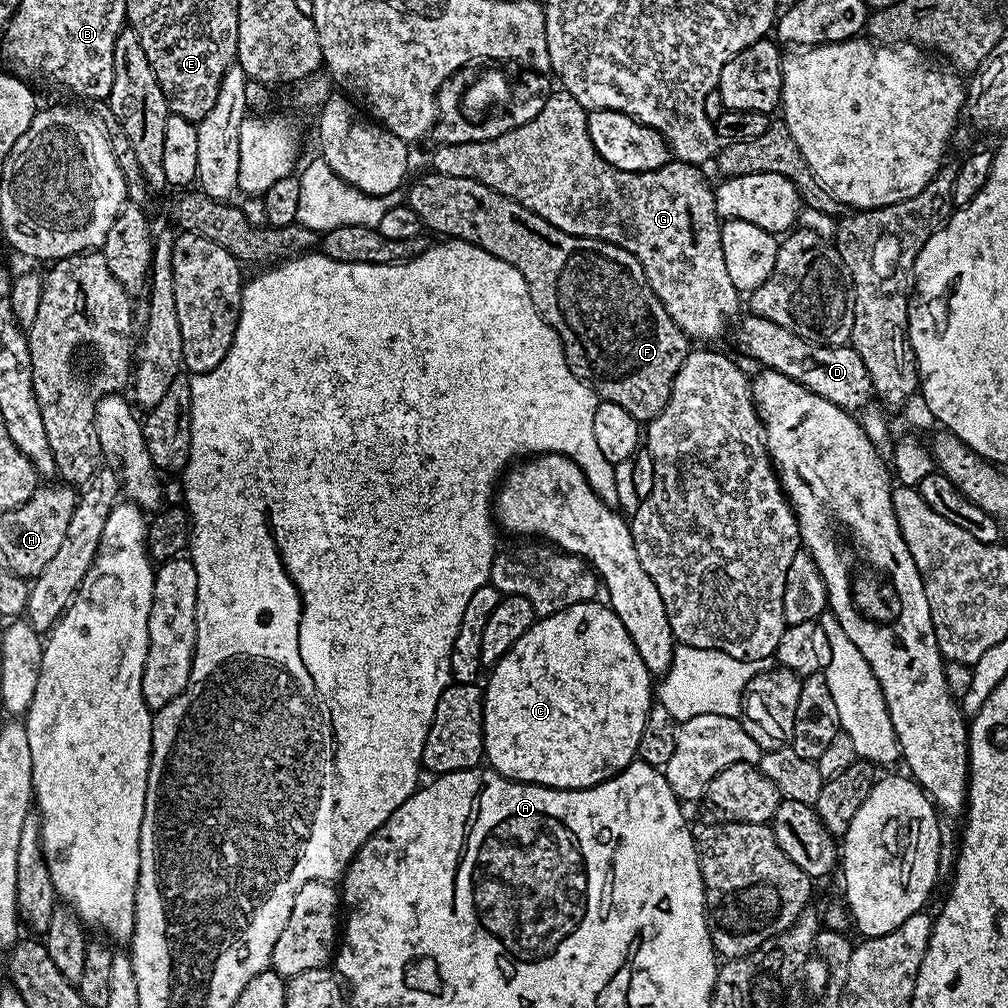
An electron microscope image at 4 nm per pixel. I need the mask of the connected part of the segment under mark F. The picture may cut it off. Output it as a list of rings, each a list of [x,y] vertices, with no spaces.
[[[432,172],[427,175],[421,180],[413,182],[408,196],[406,192],[406,205],[417,214],[423,227],[429,233],[441,232],[441,237],[444,238],[465,240],[468,244],[477,244],[482,250],[494,254],[494,258],[502,258],[502,262],[510,262],[514,265],[518,274],[522,274],[522,278],[526,278],[526,286],[530,290],[530,298],[534,302],[534,306],[542,314],[544,321],[558,334],[570,370],[578,379],[587,382],[601,401],[614,406],[622,406],[622,410],[626,410],[626,414],[630,414],[635,420],[641,422],[651,422],[658,414],[662,414],[662,410],[672,393],[674,378],[678,374],[678,370],[682,370],[682,362],[686,362],[688,357],[690,337],[676,325],[674,318],[670,318],[670,314],[666,314],[666,306],[662,306],[658,294],[654,294],[654,290],[646,278],[646,270],[642,270],[642,262],[638,262],[638,258],[634,258],[634,254],[630,254],[630,250],[622,250],[622,246],[614,246],[610,242],[598,238],[582,238],[574,234],[566,234],[562,230],[558,230],[558,226],[550,226],[550,222],[546,222],[546,218],[538,218],[538,214],[534,214],[526,206],[498,194],[490,186],[479,184],[476,180],[444,176],[440,172]]]

